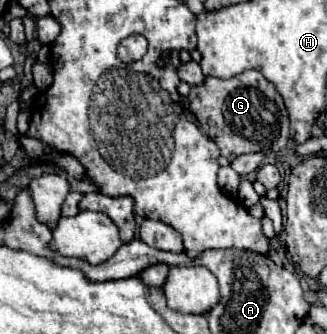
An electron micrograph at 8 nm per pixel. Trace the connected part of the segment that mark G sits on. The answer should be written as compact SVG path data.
M245 70L229 80L205 78L201 86L193 86L189 96L189 108L199 120L199 128L215 140L229 162L241 154L273 150L279 152L289 140L289 116L283 106L283 98L275 86L257 70Z

